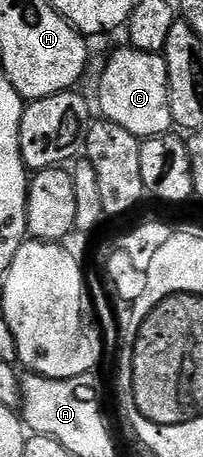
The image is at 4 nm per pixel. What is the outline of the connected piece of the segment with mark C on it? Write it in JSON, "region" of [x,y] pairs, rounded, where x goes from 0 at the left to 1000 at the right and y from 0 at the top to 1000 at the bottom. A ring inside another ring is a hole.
{"region":[[[606,98],[547,129],[517,131],[502,166],[473,186],[498,258],[631,282],[631,291],[704,309],[842,293],[857,258],[813,118],[675,112],[665,103]]]}

